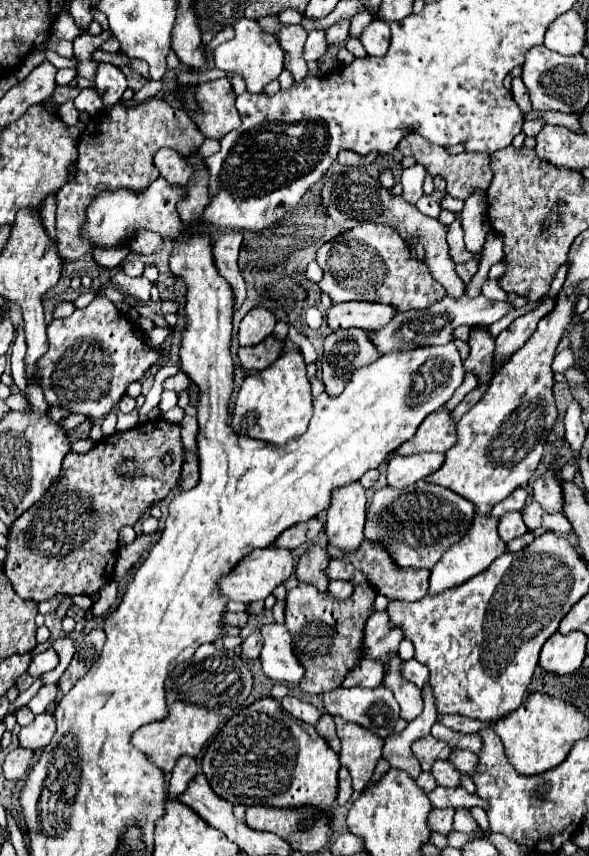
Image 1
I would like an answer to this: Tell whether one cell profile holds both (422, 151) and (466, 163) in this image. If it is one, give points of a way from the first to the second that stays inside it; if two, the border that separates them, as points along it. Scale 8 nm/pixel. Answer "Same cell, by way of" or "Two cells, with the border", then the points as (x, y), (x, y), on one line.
Same cell, by way of (443, 166)

